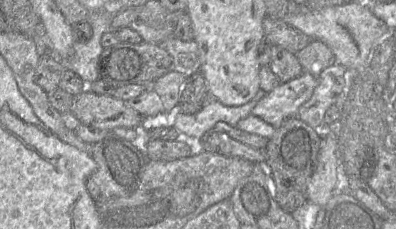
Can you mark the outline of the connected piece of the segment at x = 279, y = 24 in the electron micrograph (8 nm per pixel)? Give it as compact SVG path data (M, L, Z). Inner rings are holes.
M266 16L263 20L264 41L270 46L279 46L296 54L313 39L287 24L283 19Z

